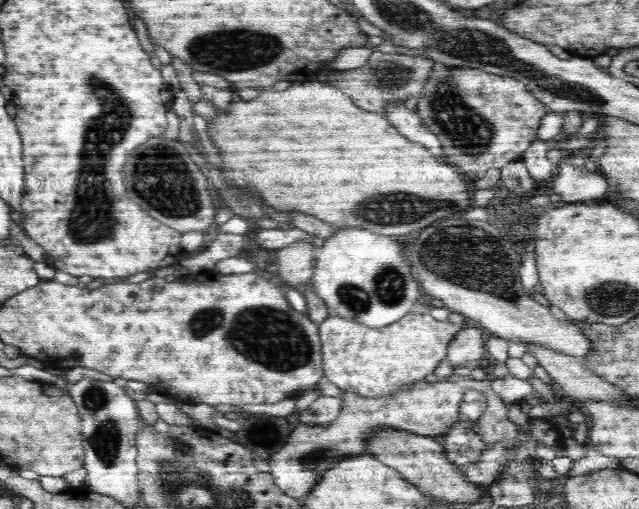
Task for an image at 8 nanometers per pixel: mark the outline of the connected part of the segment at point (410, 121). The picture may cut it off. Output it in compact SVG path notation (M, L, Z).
M388 104L384 114L388 116L388 120L392 122L392 126L394 126L404 138L408 138L410 142L422 144L424 148L428 148L428 152L430 152L432 156L442 158L442 146L440 146L438 138L436 138L428 128L424 128L417 109L412 111L404 104Z

